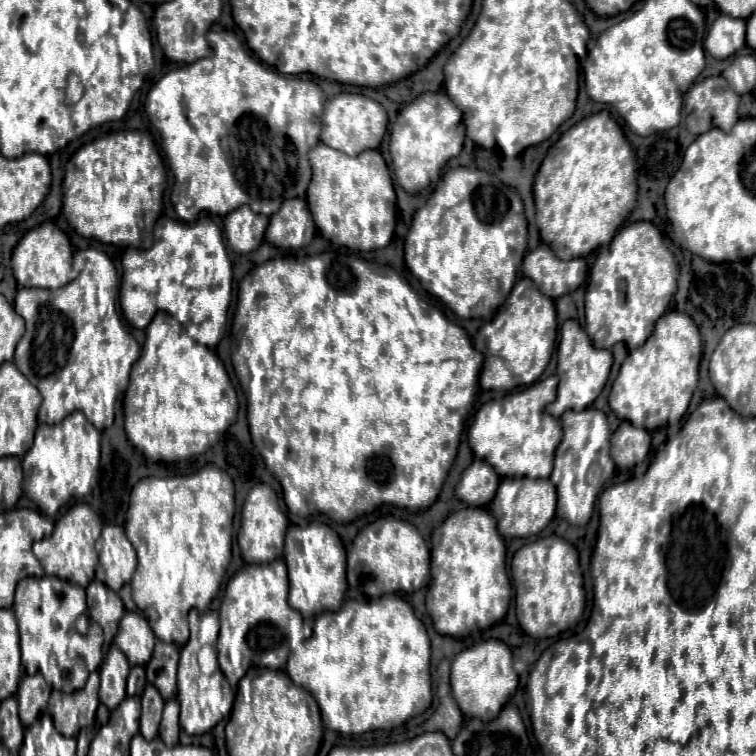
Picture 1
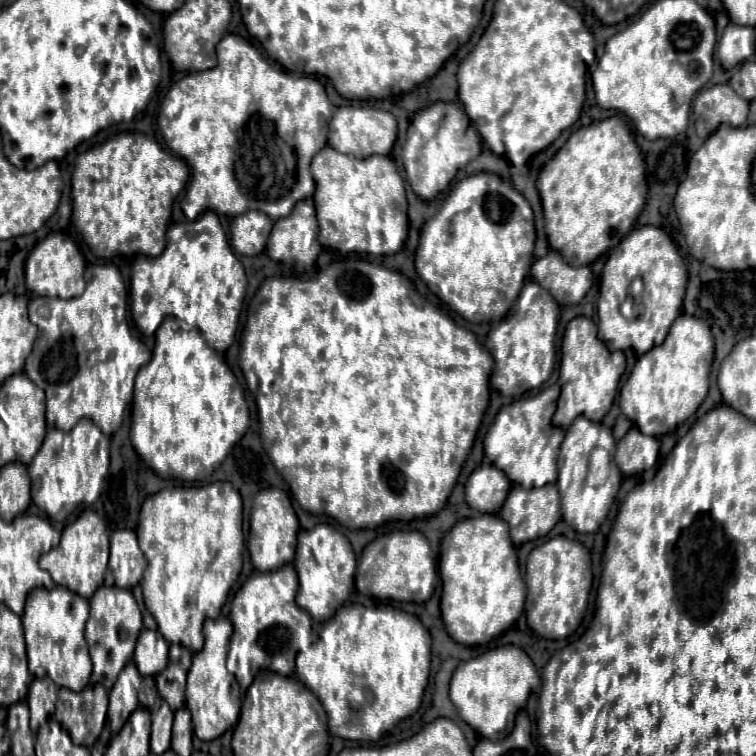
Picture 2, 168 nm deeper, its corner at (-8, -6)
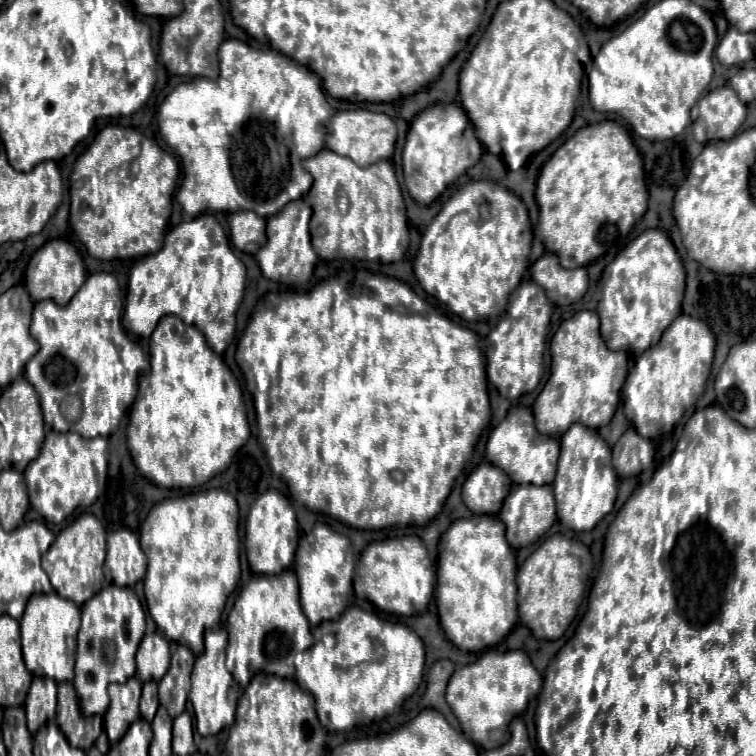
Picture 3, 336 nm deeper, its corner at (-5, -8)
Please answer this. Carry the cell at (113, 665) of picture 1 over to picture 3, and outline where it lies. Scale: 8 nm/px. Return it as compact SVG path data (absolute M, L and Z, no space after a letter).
M129 678L125 684L111 684L109 696L111 704L105 712L105 732L115 744L127 728L139 718L139 698L141 698L141 680Z

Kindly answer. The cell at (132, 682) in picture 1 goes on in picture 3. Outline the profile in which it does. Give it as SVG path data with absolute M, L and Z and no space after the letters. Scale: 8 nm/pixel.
M149 680L143 684L143 694L141 694L141 716L151 722L155 712L159 706L159 700L157 700L157 682L155 680Z

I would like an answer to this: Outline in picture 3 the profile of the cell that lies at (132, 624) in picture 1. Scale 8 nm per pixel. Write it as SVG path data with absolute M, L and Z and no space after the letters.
M161 632L145 636L137 650L137 678L161 680L169 668L169 644Z

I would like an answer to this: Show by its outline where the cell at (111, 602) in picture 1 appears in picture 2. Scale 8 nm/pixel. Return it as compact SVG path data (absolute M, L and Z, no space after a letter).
M102 586L90 598L90 618L84 628L84 636L88 642L90 658L92 658L92 684L100 684L110 690L122 672L122 668L132 660L134 646L138 634L142 630L142 612L130 590L118 586Z

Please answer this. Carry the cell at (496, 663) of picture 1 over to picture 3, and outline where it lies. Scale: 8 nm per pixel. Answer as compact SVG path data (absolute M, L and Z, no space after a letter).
M488 649L482 652L477 662L471 662L453 672L447 684L447 702L461 722L467 738L477 746L491 750L509 740L509 722L521 714L529 701L541 690L541 674L533 668L529 656L523 650L500 652Z

